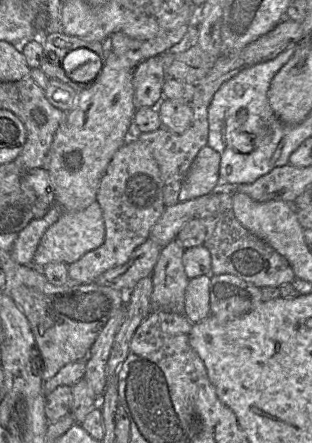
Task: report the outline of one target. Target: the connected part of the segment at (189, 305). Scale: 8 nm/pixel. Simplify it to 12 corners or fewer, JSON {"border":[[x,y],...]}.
{"border":[[210,275],[189,278],[184,315],[197,323],[210,315]]}

